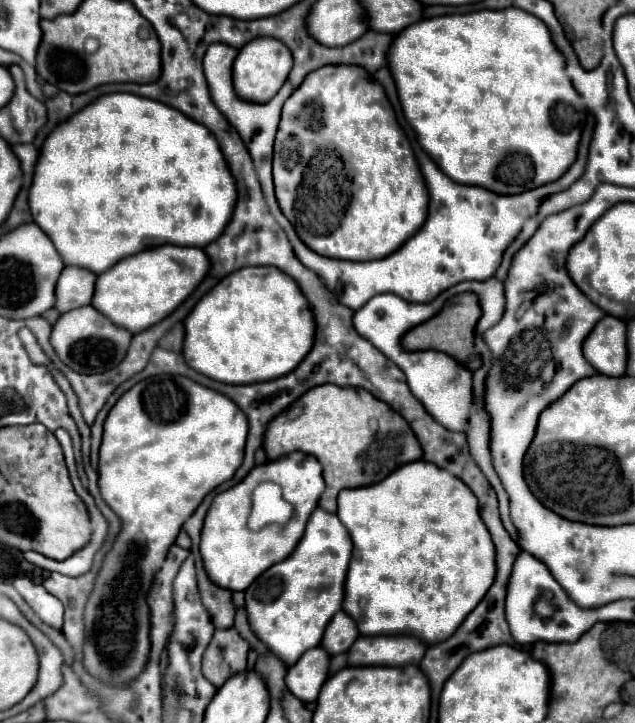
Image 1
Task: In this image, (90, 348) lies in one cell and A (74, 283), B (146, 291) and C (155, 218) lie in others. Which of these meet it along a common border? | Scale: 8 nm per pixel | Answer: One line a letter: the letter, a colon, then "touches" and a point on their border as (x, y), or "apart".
A: touches (74, 308)
B: touches (110, 320)
C: apart

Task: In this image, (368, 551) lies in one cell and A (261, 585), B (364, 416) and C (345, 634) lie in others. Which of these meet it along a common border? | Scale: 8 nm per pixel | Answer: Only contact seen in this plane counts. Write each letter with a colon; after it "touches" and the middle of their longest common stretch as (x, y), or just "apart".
A: touches (349, 559)
B: touches (356, 487)
C: touches (353, 620)

